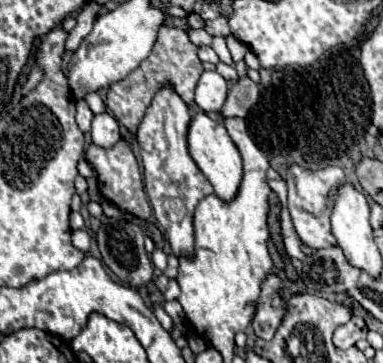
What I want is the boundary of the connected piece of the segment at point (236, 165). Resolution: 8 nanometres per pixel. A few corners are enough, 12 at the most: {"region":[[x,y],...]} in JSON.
{"region":[[204,113],[192,117],[188,149],[230,203],[244,167],[226,127]]}

